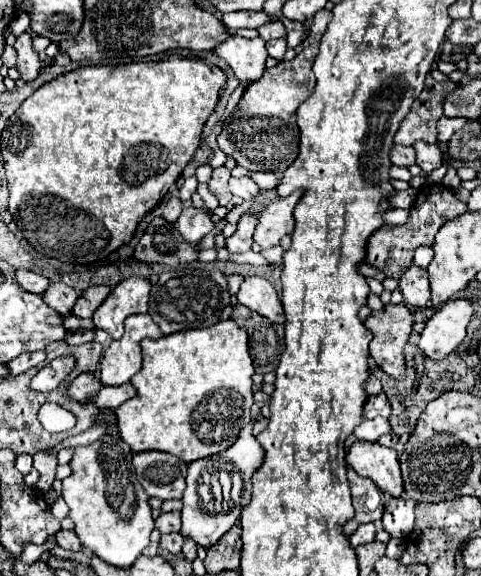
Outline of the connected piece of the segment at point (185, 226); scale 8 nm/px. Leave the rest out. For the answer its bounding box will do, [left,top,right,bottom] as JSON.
[175,207,215,243]

